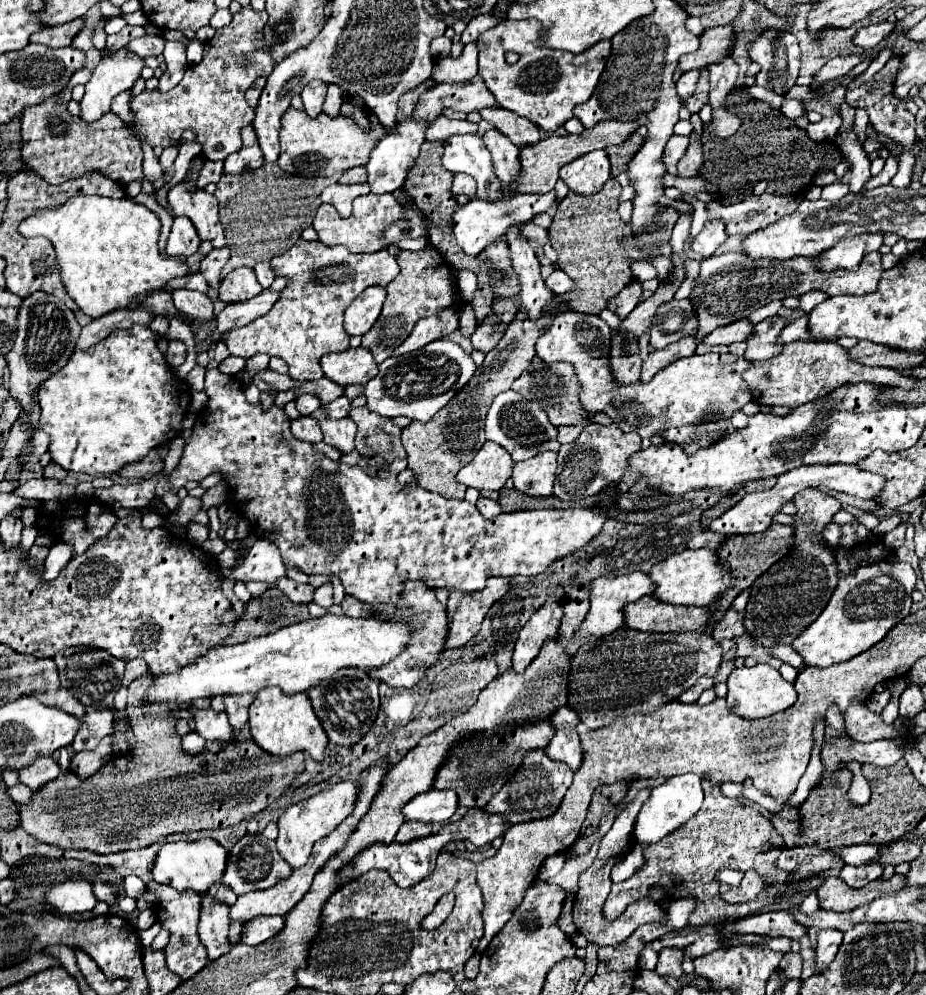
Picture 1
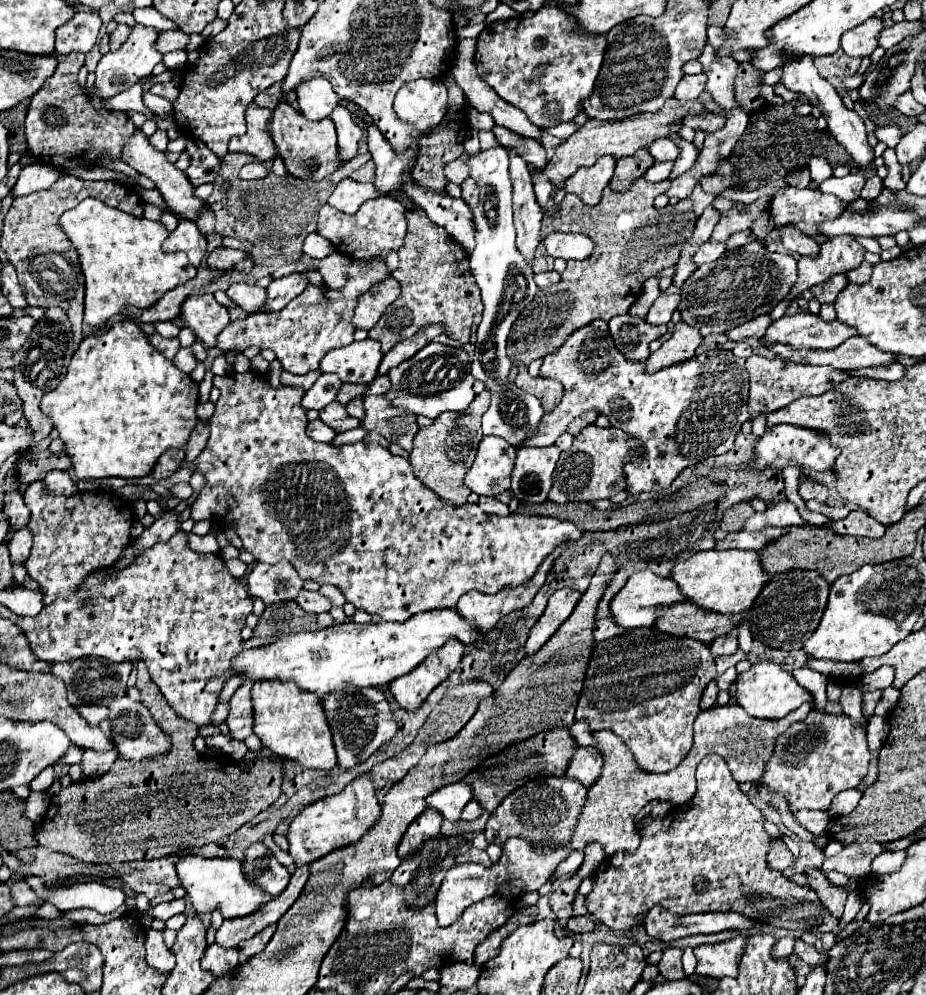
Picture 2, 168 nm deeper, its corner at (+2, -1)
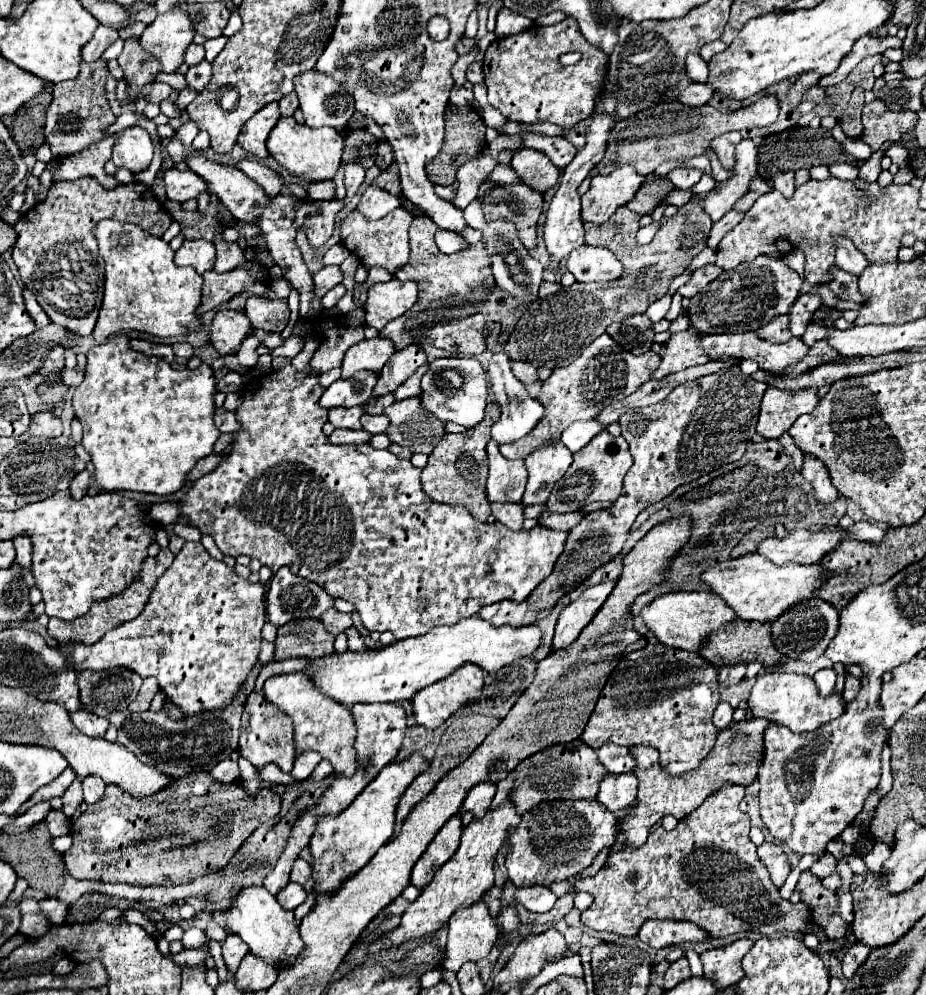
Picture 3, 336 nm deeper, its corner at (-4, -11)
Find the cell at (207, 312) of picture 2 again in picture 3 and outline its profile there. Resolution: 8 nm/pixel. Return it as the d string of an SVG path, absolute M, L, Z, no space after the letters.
M221 310L211 320L211 346L219 356L235 354L241 346L243 336L253 330L247 316L235 310Z

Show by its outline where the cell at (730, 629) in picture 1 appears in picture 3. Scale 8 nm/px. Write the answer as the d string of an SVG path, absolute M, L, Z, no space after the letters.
M733 664L733 666L723 666L719 668L719 682L721 684L735 684L745 676L745 664Z

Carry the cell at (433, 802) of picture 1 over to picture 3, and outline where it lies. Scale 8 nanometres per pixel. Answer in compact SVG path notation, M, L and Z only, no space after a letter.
M477 784L475 788L469 790L467 798L463 800L463 806L461 806L461 812L471 812L473 818L483 818L493 796L497 792L497 786L495 784Z

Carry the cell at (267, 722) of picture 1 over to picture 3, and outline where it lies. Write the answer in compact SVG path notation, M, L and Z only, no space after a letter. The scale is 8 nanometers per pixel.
M303 672L281 674L281 676L269 678L263 686L263 694L265 694L267 702L277 706L283 714L287 714L293 720L293 744L295 744L297 756L301 752L313 750L331 762L333 772L337 776L353 776L355 774L355 768L357 768L355 750L353 750L355 724L349 716L351 712L347 706L341 706L339 702L323 696L311 684L307 674L303 674Z

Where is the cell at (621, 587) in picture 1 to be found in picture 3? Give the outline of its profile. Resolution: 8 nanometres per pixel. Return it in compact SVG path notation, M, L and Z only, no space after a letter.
M669 592L649 602L641 610L641 620L657 636L659 642L673 648L697 652L703 640L711 632L733 622L735 614L731 612L731 608L727 608L727 604L723 604L723 600L719 600L719 596L711 596L711 592Z

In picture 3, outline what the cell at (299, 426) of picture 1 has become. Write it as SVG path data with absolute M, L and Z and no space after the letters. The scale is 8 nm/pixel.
M333 430L329 436L331 444L365 444L371 438L365 430Z

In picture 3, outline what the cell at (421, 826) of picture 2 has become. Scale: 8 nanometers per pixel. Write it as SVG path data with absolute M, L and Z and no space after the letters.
M455 814L451 820L445 822L445 826L435 834L435 838L429 842L427 850L421 854L421 858L415 862L411 870L411 884L417 888L423 888L431 882L431 876L437 868L441 868L449 856L459 846L461 836L461 816Z

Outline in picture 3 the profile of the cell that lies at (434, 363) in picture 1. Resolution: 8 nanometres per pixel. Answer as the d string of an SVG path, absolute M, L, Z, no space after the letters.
M437 358L429 364L421 380L421 406L441 422L455 422L461 426L477 426L483 420L487 404L487 374L475 358Z

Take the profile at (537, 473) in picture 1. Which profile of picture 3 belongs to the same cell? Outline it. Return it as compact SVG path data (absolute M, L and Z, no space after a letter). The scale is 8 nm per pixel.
M547 444L525 458L529 482L523 494L523 504L545 504L557 480L567 472L573 458L571 452L561 444Z

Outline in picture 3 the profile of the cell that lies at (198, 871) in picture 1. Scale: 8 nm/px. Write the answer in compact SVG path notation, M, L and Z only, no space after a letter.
M243 886L231 894L231 904L221 912L227 928L233 934L239 934L249 950L265 960L279 964L281 960L293 962L301 952L301 940L297 932L297 924L293 920L293 912L285 910L273 894L269 894L263 886Z

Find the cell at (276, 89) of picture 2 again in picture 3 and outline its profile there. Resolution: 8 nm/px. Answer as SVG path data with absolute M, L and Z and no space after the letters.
M289 94L289 96L285 96L281 102L279 102L279 112L281 112L281 116L293 116L293 112L297 110L297 106L299 106L299 102L297 102L297 96L295 94Z

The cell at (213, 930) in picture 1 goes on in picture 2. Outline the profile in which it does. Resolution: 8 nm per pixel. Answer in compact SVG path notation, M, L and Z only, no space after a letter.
M211 944L205 950L201 966L203 966L203 970L211 972L215 978L235 976L235 974L239 974L239 950L221 948L219 944Z

